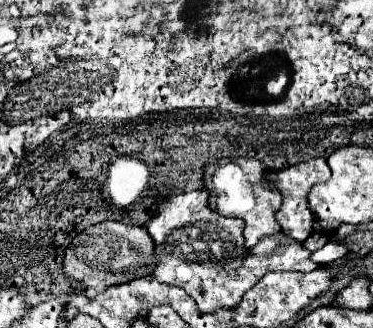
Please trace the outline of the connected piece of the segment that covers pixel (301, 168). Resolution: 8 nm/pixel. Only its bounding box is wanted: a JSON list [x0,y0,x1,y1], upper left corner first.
[266,158,330,242]

